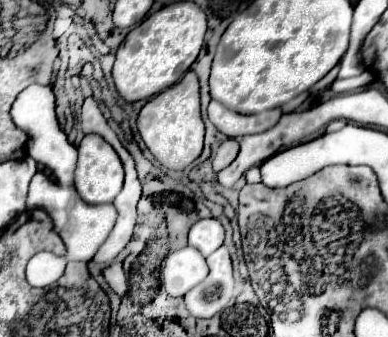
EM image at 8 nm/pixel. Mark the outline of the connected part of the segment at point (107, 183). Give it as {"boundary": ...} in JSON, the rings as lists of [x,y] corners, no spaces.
{"boundary":[[[96,134],[84,136],[84,140],[78,146],[78,168],[76,168],[76,190],[80,198],[88,204],[108,204],[122,190],[122,182],[124,182],[122,162],[118,154],[112,150],[112,146]]]}

